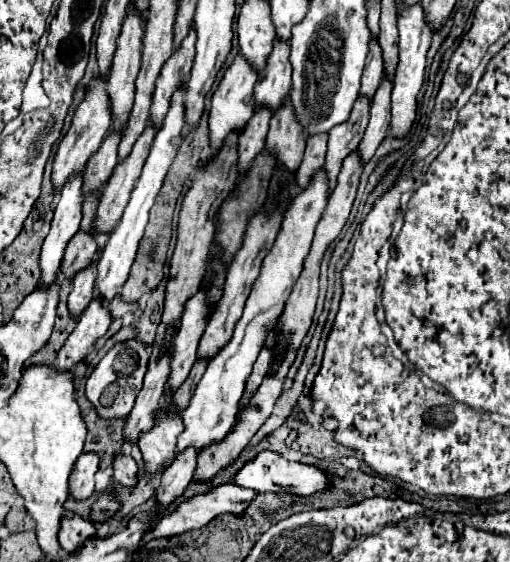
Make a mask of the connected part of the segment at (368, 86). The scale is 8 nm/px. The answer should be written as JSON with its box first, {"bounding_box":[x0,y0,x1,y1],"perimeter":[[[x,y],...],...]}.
{"bounding_box":[359,40,383,100],"perimeter":[[[371,40],[369,56],[367,56],[367,66],[365,66],[363,78],[361,78],[359,96],[365,96],[369,100],[373,98],[373,94],[379,88],[381,78],[383,78],[383,64],[381,62],[383,62],[383,58],[381,58],[381,52],[379,52],[379,42]]]}

